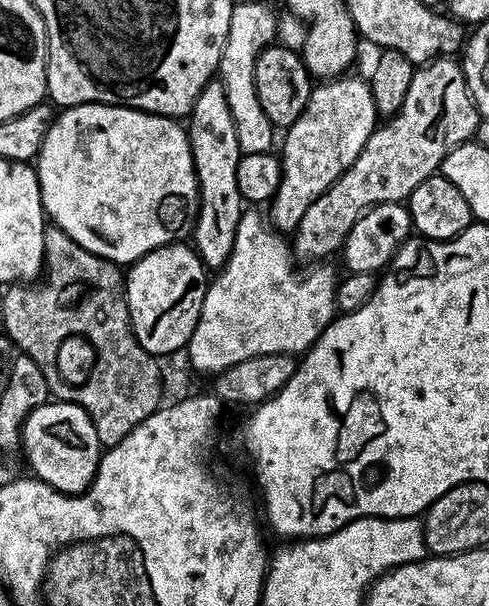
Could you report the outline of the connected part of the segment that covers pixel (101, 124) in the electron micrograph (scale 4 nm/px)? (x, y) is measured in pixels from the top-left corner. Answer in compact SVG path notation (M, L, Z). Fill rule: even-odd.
M82 103L76 107L64 107L52 118L49 133L45 133L45 141L37 156L37 174L46 218L54 226L69 233L69 237L73 237L77 245L89 249L89 253L100 255L102 259L111 259L120 265L130 265L153 249L182 240L186 231L187 234L194 232L195 219L199 216L199 182L195 176L191 146L184 124L169 119L166 115L150 115L149 112L139 111L136 107L116 107L109 103Z

